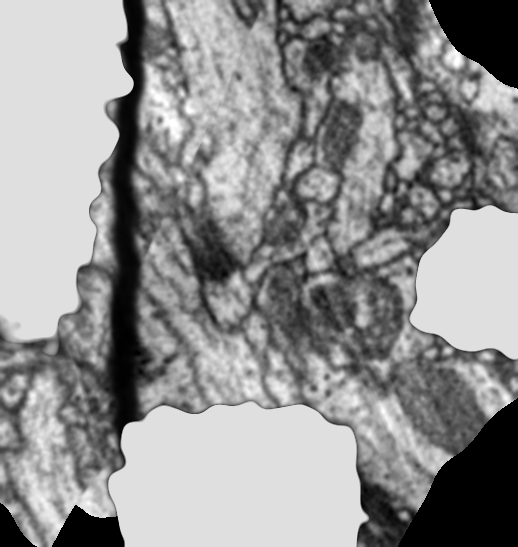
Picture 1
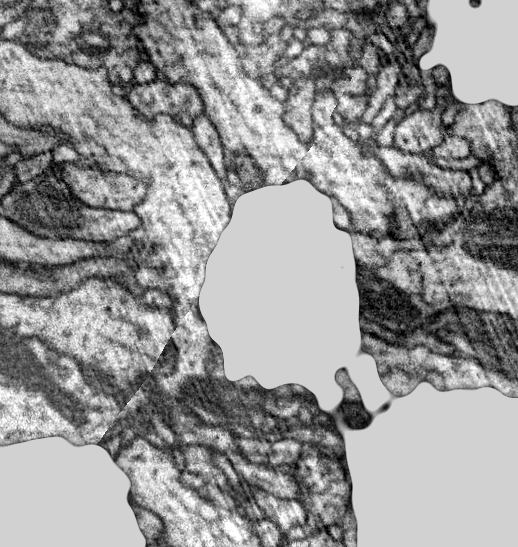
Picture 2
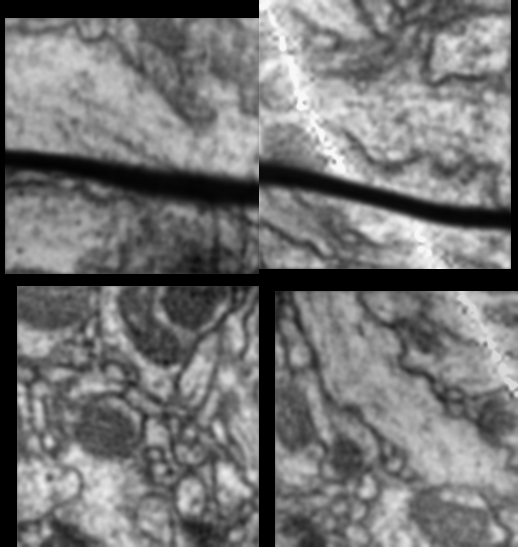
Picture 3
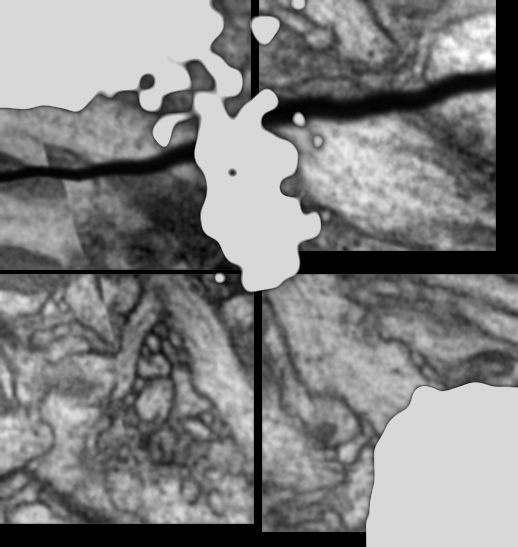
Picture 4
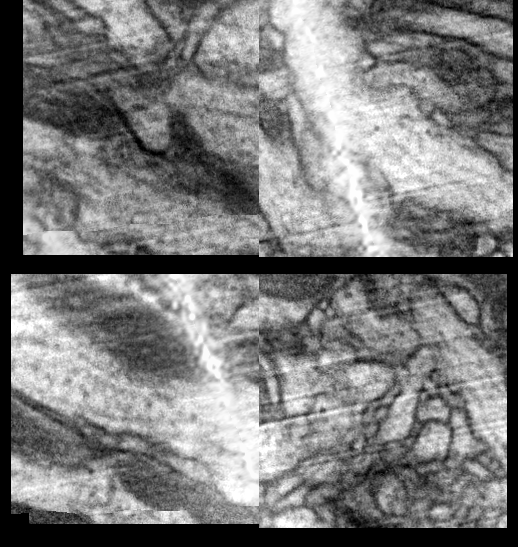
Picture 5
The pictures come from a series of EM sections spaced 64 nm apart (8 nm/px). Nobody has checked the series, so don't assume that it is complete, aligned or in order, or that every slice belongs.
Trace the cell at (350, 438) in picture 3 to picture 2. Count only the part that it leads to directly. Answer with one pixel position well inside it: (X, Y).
(179, 101)

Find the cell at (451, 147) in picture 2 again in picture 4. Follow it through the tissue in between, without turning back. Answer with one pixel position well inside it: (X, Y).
(60, 348)

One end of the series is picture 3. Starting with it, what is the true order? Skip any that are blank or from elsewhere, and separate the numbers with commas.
3, 1, 4, 5, 2

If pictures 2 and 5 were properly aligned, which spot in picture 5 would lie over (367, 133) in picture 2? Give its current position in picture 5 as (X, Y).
(421, 381)

